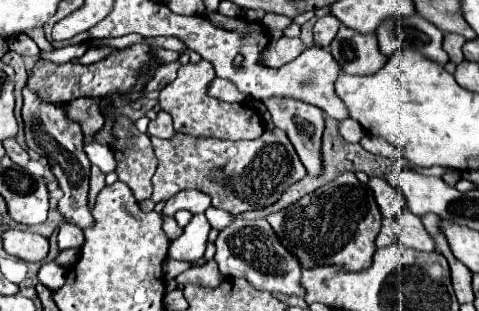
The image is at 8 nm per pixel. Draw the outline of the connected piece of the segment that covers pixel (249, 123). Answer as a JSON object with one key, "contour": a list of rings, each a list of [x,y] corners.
{"contour":[[[202,60],[198,64],[180,66],[178,78],[160,90],[158,104],[174,118],[174,128],[194,138],[220,138],[220,140],[254,140],[262,134],[262,120],[258,112],[248,104],[230,104],[216,100],[208,94],[208,86],[214,80],[212,64]]]}

